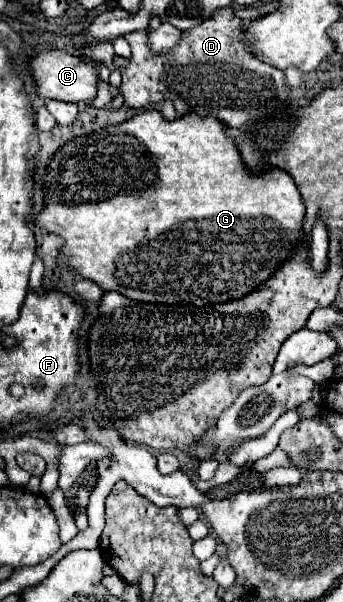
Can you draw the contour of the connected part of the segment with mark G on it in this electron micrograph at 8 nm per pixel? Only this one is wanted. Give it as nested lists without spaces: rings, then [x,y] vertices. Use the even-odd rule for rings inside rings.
[[[150,110],[142,112],[128,122],[110,126],[106,130],[78,136],[64,144],[54,158],[48,162],[48,174],[44,178],[44,190],[46,190],[46,208],[40,216],[34,218],[34,222],[40,228],[46,228],[52,234],[58,234],[66,240],[60,256],[68,258],[68,264],[78,270],[84,278],[100,284],[106,292],[116,290],[130,300],[140,302],[158,302],[158,304],[192,304],[192,306],[208,306],[208,304],[222,304],[228,300],[238,300],[254,292],[260,284],[270,280],[270,276],[276,274],[280,264],[284,264],[294,252],[302,246],[306,246],[306,232],[302,228],[304,222],[304,202],[302,196],[294,184],[294,180],[280,168],[268,168],[260,174],[252,174],[244,168],[244,162],[240,162],[240,150],[236,148],[234,138],[226,134],[226,124],[212,116],[198,116],[198,114],[186,114],[172,122],[168,122],[160,112]]]

